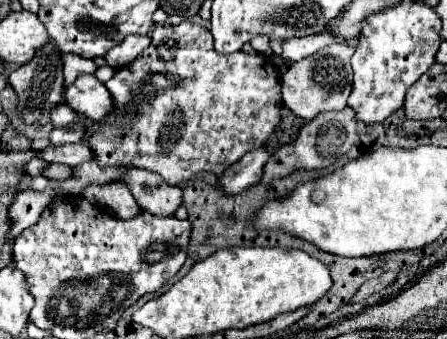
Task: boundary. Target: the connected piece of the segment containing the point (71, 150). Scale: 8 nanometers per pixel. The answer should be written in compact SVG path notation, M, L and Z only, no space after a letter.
M79 142L79 144L59 144L59 146L49 144L41 152L37 152L37 156L45 162L59 162L59 164L67 164L67 166L77 166L85 160L93 160L93 152L83 142Z

